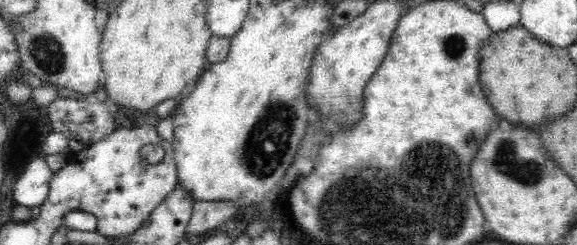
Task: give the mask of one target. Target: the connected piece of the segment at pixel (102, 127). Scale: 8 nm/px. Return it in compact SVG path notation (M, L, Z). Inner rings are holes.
M58 97L48 106L48 118L56 132L62 133L67 139L75 138L87 146L100 142L105 136L112 134L116 128L121 126L116 120L125 118L125 114L112 101L100 102L94 99Z

